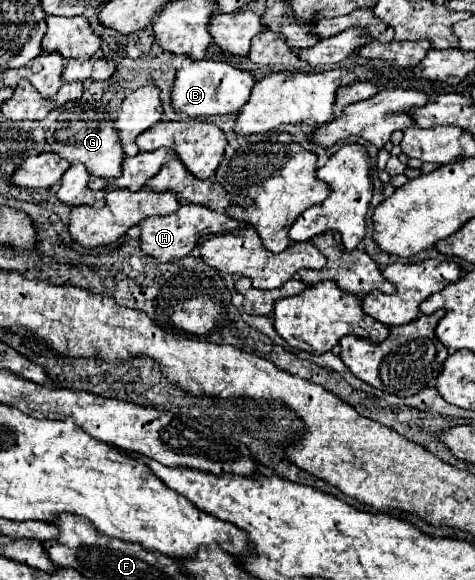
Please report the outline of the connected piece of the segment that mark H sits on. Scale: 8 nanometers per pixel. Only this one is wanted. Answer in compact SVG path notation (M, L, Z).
M180 205L180 209L176 213L166 215L166 217L150 217L146 221L140 221L138 227L140 227L142 253L160 261L160 263L168 263L168 261L182 259L190 251L194 251L194 247L198 245L198 241L204 235L228 233L232 229L246 227L246 223L230 219L226 213L214 213L212 209L202 209L202 205Z

